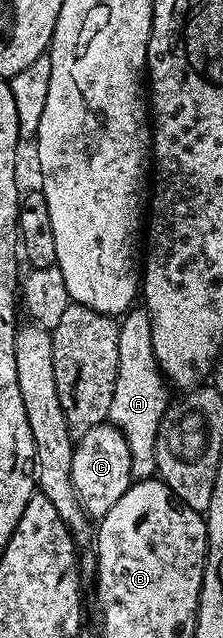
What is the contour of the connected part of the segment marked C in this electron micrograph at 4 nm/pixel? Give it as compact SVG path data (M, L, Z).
M111 424L95 426L90 432L79 435L72 448L71 479L82 508L89 519L99 520L122 500L122 492L131 488L134 481L131 472L130 444L118 427Z

